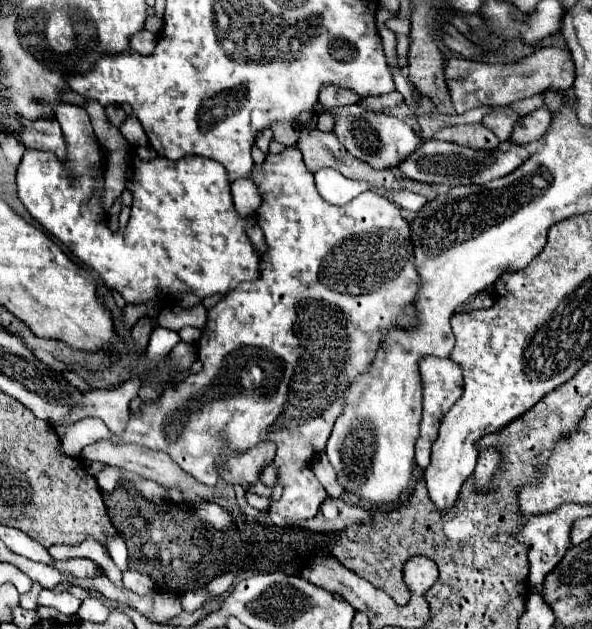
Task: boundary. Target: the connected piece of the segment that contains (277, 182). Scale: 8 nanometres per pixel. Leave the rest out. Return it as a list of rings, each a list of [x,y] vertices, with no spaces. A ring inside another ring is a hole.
[[[287,147],[283,153],[279,155],[267,155],[265,161],[261,165],[255,165],[249,179],[257,185],[259,195],[261,195],[261,215],[259,209],[255,213],[259,227],[265,233],[265,241],[267,241],[267,253],[261,257],[259,261],[259,279],[251,281],[251,283],[241,283],[237,285],[231,293],[227,293],[215,307],[211,307],[207,311],[207,323],[201,331],[201,339],[197,341],[197,349],[199,349],[199,357],[203,361],[203,369],[191,377],[187,377],[183,383],[179,383],[177,387],[169,387],[165,389],[165,393],[155,401],[155,403],[145,403],[141,415],[131,415],[129,423],[127,423],[127,431],[123,435],[115,435],[107,429],[107,425],[97,419],[97,417],[87,417],[81,419],[77,423],[73,423],[67,428],[57,431],[59,439],[61,439],[61,453],[63,455],[73,455],[73,459],[79,459],[83,447],[101,441],[101,439],[109,439],[115,443],[137,443],[137,445],[145,445],[153,451],[165,451],[171,455],[171,459],[193,479],[197,479],[197,483],[205,483],[207,487],[213,487],[217,483],[217,469],[215,469],[215,459],[221,455],[223,447],[235,447],[239,451],[245,451],[261,441],[273,441],[277,445],[277,457],[275,457],[275,465],[279,469],[279,479],[283,481],[283,495],[277,501],[275,509],[269,509],[269,517],[275,525],[279,527],[289,527],[291,521],[303,521],[303,519],[311,519],[317,509],[321,507],[321,503],[325,501],[327,493],[323,489],[323,485],[317,481],[317,477],[313,475],[313,471],[309,471],[309,463],[315,457],[315,453],[321,453],[325,449],[325,443],[331,435],[333,423],[335,419],[341,415],[343,409],[343,399],[345,399],[345,391],[347,391],[347,383],[353,381],[361,371],[365,371],[369,367],[369,363],[373,361],[373,355],[377,351],[377,347],[381,345],[385,333],[397,325],[397,317],[403,315],[403,309],[411,305],[411,301],[415,299],[417,287],[419,287],[419,275],[413,267],[413,243],[411,243],[411,231],[409,231],[409,223],[401,217],[399,209],[387,201],[385,197],[379,197],[371,191],[357,195],[353,201],[349,201],[343,207],[337,205],[329,205],[315,189],[315,181],[313,181],[313,173],[307,171],[301,151],[297,151],[297,147]]]

